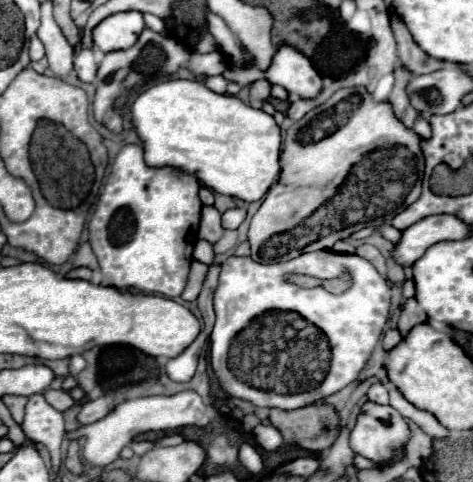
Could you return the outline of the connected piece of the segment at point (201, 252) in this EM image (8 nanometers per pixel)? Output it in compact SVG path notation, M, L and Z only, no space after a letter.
M198 241L194 247L194 259L200 263L210 265L214 261L214 251L212 251L212 243L208 241Z

